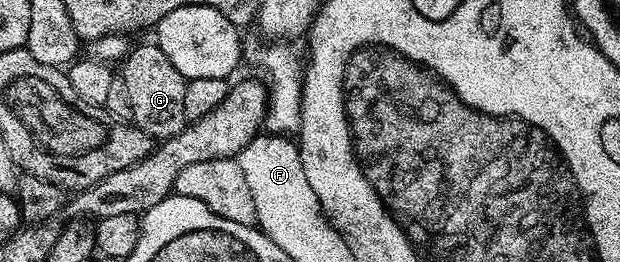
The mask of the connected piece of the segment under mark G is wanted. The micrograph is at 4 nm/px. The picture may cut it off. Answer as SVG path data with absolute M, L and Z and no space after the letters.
M154 42L142 44L139 48L131 47L120 67L120 75L128 86L132 102L132 123L158 142L182 133L188 123L184 114L187 79L180 74L180 70L176 70L176 66L172 66L172 62L168 62L164 50L160 50Z

